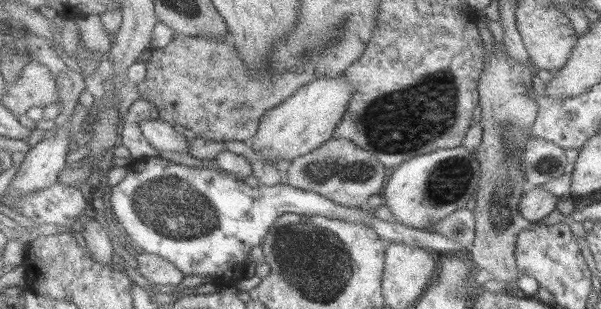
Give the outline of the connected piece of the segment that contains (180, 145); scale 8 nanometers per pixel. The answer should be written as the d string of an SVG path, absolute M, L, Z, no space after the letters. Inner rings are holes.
M162 119L142 120L142 131L148 142L159 151L189 153L190 140L184 134L176 132L174 126Z

